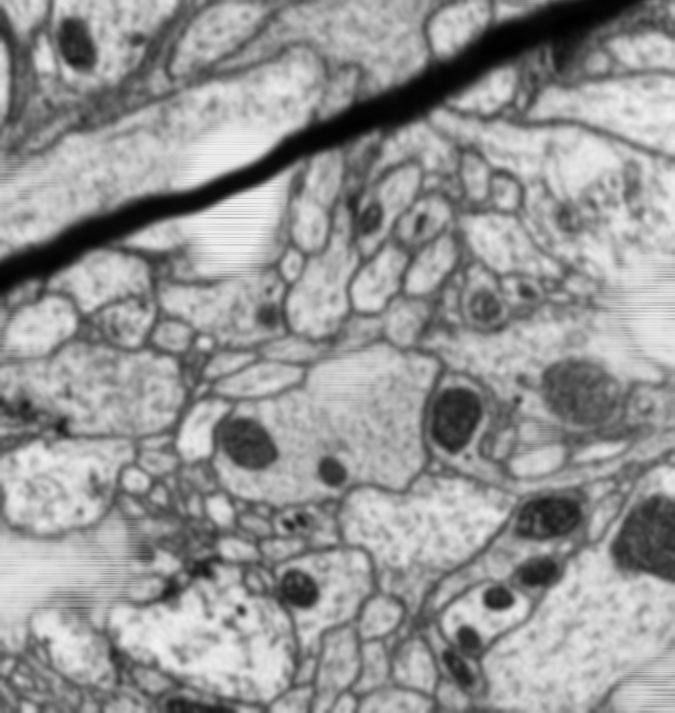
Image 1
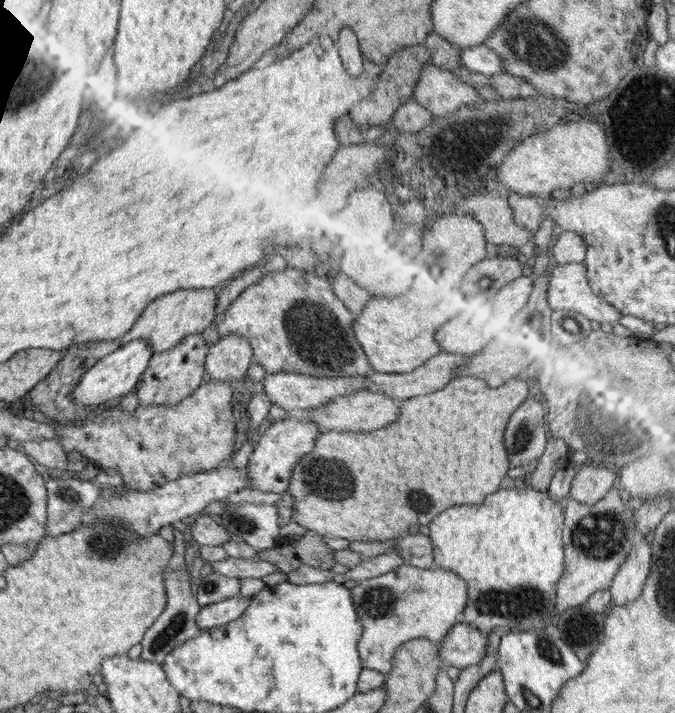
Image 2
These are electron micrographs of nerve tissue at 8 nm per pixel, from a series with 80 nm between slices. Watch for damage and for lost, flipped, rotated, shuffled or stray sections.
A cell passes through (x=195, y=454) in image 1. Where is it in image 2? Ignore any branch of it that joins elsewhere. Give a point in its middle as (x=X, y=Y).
(x=278, y=451)

